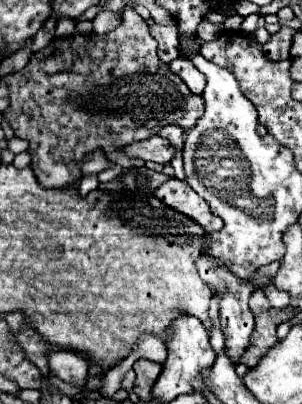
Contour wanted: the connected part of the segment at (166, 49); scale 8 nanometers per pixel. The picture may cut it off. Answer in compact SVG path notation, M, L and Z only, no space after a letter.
M154 24L150 27L150 31L158 43L157 54L163 63L169 64L180 56L180 40L176 24Z

